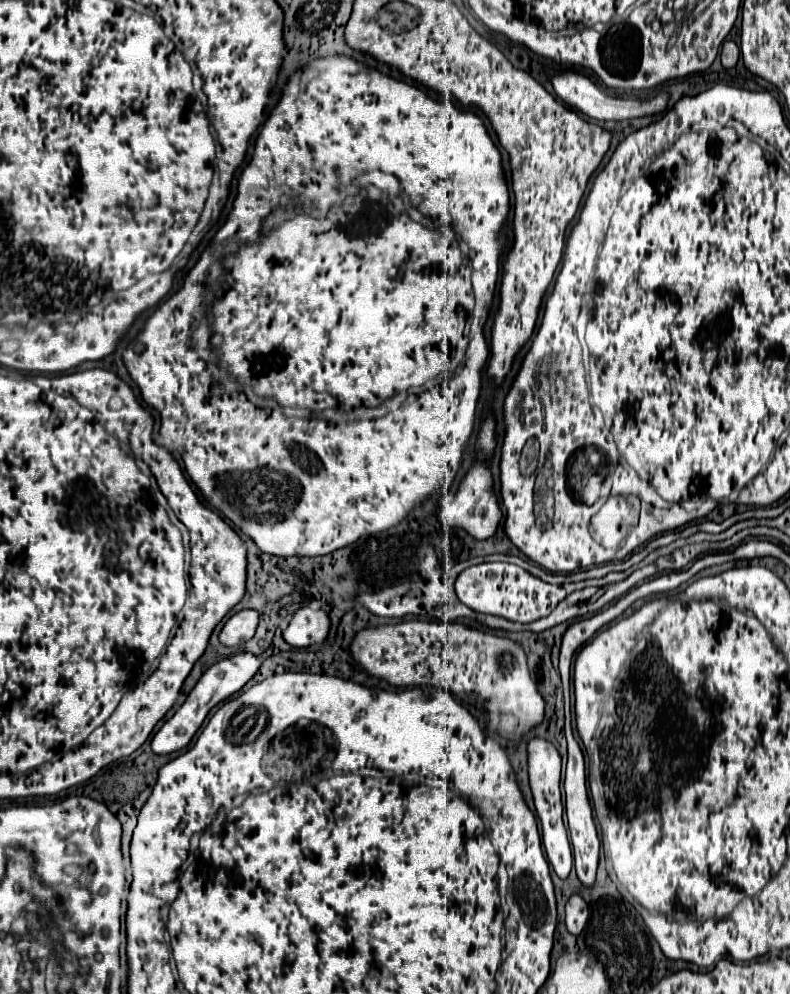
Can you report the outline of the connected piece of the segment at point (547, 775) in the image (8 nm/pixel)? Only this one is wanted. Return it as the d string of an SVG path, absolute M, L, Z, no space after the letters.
M532 739L528 741L528 775L530 775L530 789L534 795L534 805L538 819L542 823L542 841L546 849L546 857L554 867L560 879L566 879L572 869L572 849L568 841L568 833L564 827L564 806L562 793L560 793L560 771L562 771L562 757L558 749L546 739Z

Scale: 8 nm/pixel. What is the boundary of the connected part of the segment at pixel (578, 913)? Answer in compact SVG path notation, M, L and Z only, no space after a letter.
M568 901L566 903L566 927L572 935L580 935L588 921L588 905L586 901Z

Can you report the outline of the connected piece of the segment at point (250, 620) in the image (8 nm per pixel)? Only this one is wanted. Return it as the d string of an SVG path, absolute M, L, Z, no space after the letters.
M242 609L232 615L220 631L220 643L226 647L236 647L254 637L258 627L258 613L252 609Z

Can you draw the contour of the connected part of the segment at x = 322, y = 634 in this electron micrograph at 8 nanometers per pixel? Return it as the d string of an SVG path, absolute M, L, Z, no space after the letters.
M302 607L292 617L288 629L284 631L284 639L294 647L310 647L316 643L324 643L330 633L330 617L326 611Z

